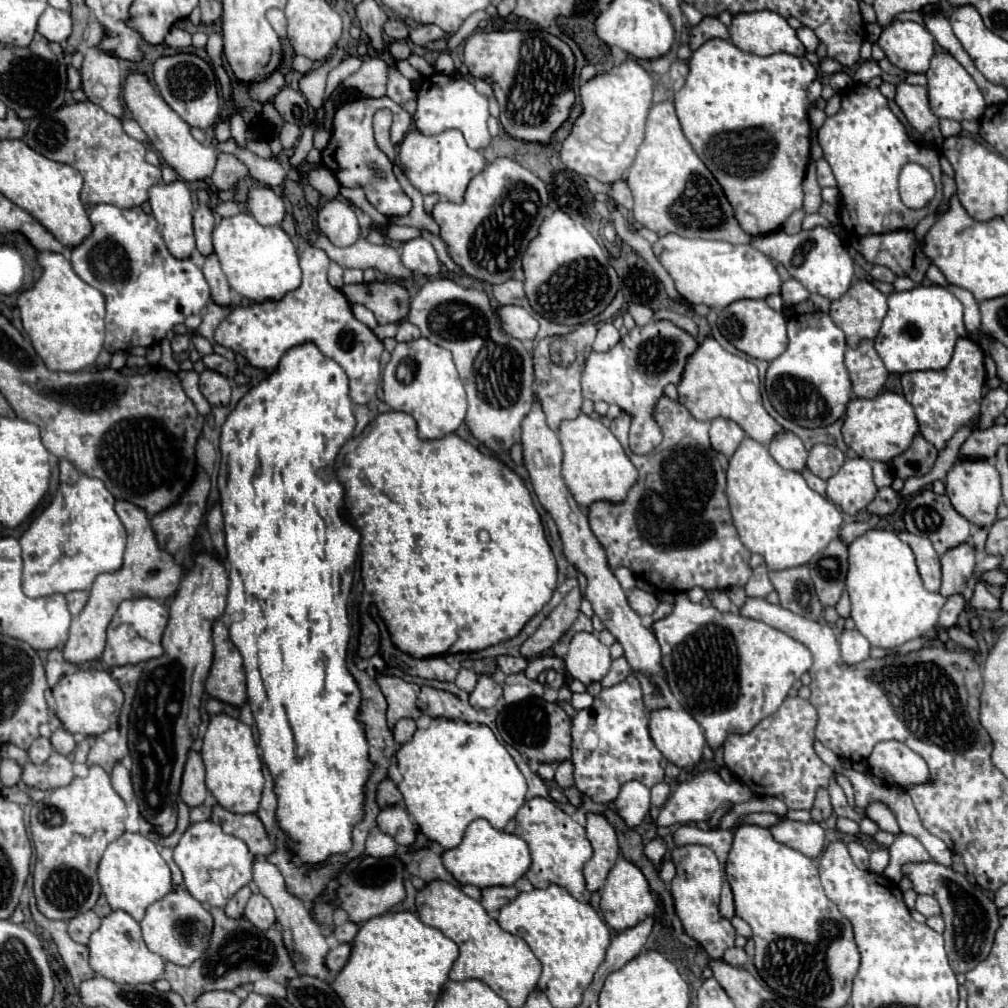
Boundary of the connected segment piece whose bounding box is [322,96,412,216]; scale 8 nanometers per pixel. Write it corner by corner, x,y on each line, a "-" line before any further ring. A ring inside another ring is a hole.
386,96
384,98
356,98
356,100
342,104
336,110
332,140
322,150
322,164
336,174
336,178
342,186
364,188
368,194
368,200
384,216
406,216
412,208
412,200
404,194
402,186
398,184
398,180
392,172
392,162
386,158
384,152
378,150
374,136
372,136
372,116
380,108
390,108
394,120
404,120
404,136
406,136
412,116
406,110
402,110
400,104
392,102
-
336,140
338,140
338,146
336,146

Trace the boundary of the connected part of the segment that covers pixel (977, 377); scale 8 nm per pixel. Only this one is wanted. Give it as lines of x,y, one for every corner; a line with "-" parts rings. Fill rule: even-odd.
962,338
956,344
954,356
944,370
926,370
926,372
908,372
902,376
902,390
906,400
912,404
920,434
934,444
934,448
944,450
950,438
968,424
978,424
980,418
980,400
982,386
986,382
984,372
984,352
970,338

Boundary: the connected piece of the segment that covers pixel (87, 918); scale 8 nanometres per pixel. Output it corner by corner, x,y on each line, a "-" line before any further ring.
90,910
90,912
84,912
84,914
78,914
74,916
70,922
68,922
68,934
74,942
80,942
80,944
88,944
88,938
90,934
98,928
100,924
100,918

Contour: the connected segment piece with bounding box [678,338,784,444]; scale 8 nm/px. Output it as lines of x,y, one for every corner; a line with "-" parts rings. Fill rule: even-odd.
706,338
698,350
688,358
682,380
678,384
680,404
698,420
710,422
718,416
734,420
740,428
760,444
770,444
774,436
782,434
784,428
764,410
760,394
760,378
754,362
726,352
714,338

